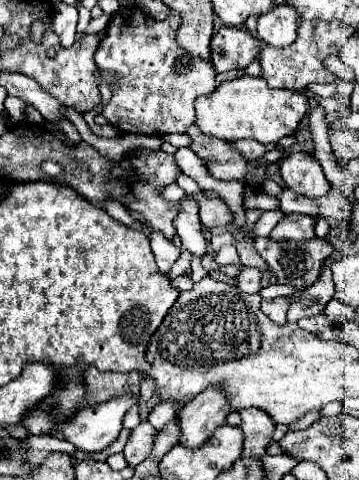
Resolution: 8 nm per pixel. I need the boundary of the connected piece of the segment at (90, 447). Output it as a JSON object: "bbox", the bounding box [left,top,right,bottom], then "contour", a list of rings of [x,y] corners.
{"bbox":[52,393,138,453],"contour":[[[132,393],[132,397],[116,397],[116,401],[96,405],[96,409],[84,409],[70,423],[58,425],[52,435],[74,443],[78,449],[88,453],[104,451],[116,441],[122,431],[124,415],[138,403],[138,397],[138,393]]]}

